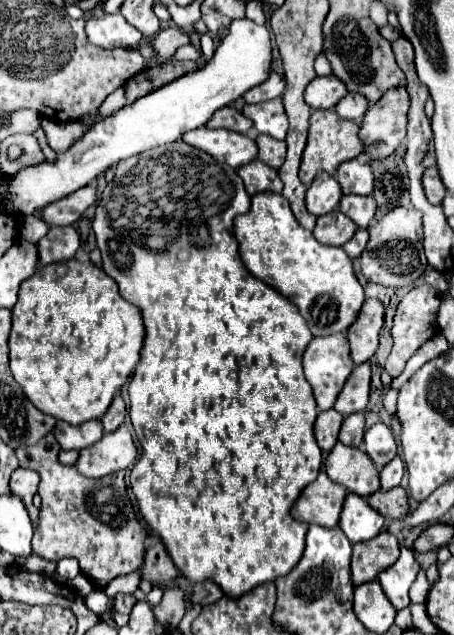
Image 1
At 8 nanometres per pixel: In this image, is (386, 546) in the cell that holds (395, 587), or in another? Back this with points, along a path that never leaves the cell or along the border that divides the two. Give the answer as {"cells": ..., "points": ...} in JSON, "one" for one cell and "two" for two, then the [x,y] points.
{"cells":"two","points":[[377,579],[384,570],[387,570],[398,560],[402,546]]}

